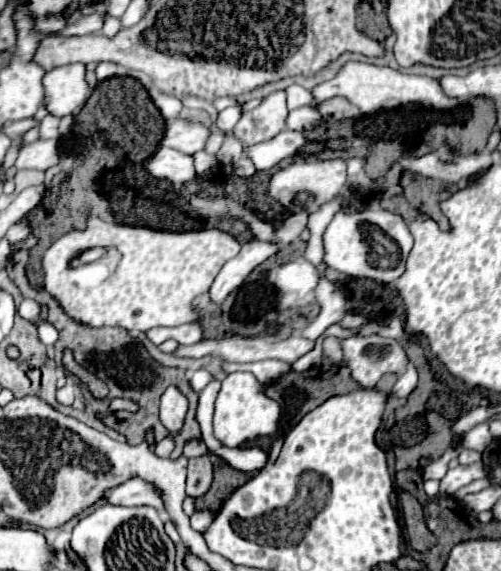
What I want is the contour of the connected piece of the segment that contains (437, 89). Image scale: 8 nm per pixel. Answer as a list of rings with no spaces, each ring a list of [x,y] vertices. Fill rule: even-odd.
[[[348,62],[336,74],[334,80],[316,86],[312,90],[312,96],[316,100],[344,96],[352,104],[356,104],[360,108],[360,112],[364,112],[364,114],[374,114],[378,110],[394,110],[394,108],[402,108],[402,106],[410,106],[410,104],[414,104],[418,108],[432,108],[432,110],[452,110],[452,108],[460,106],[460,100],[446,96],[442,90],[442,84],[432,78],[410,76],[410,74],[402,74],[392,68],[364,64],[364,62]]]

